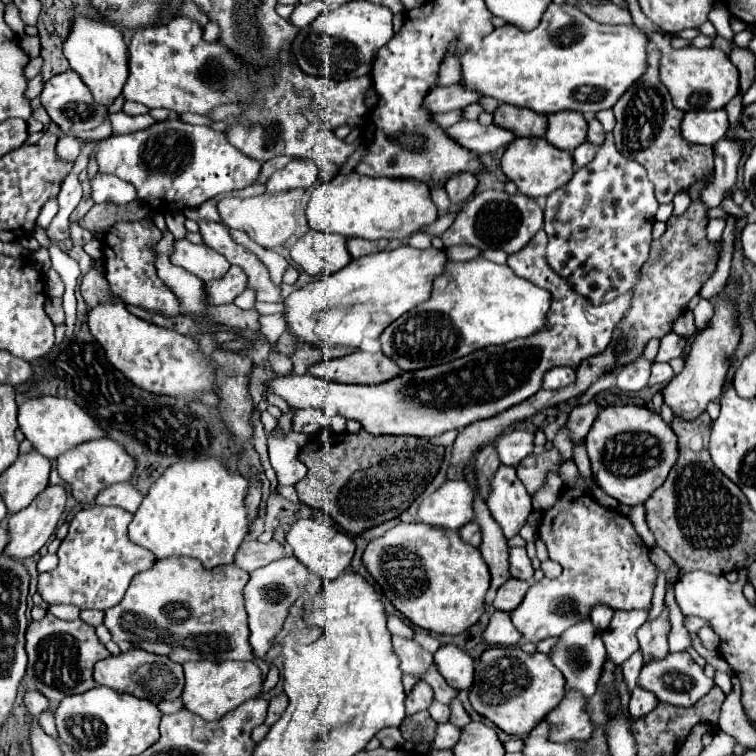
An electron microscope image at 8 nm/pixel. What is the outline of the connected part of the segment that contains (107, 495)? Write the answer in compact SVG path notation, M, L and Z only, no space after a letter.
M129 482L125 484L113 484L109 488L105 488L99 496L97 496L97 504L103 506L117 506L123 508L127 512L135 512L139 508L139 504L143 502L143 494Z

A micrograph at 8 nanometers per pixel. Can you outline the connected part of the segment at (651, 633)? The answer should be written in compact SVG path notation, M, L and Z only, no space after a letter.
M663 610L663 614L655 622L645 622L637 630L637 639L645 664L649 664L651 660L661 660L665 652L669 652L667 634L669 634L669 612L667 610Z

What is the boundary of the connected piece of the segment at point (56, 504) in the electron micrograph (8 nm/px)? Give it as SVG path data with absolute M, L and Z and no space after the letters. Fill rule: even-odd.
M47 486L27 508L11 514L7 520L9 544L5 546L3 554L7 554L13 560L21 560L21 562L31 558L33 554L37 554L39 548L49 540L49 536L57 528L57 522L65 508L65 500L67 500L67 490L63 486Z

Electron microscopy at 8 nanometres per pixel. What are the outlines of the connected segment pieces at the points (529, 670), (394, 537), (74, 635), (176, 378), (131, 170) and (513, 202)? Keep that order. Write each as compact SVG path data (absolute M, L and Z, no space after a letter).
M489 648L475 664L475 680L469 688L473 710L491 720L505 734L525 736L565 696L565 678L547 654L527 654L521 648Z
M423 522L397 524L367 544L363 564L391 604L415 626L433 634L461 634L483 614L483 600L491 580L487 564L481 552L465 544L453 530Z
M45 614L43 620L33 620L27 626L27 680L53 704L59 704L65 696L83 694L95 686L93 666L95 662L109 658L107 648L97 640L95 628L83 620L59 620L53 614Z
M113 294L111 300L89 308L87 326L105 348L107 360L139 388L153 394L181 396L185 400L193 400L193 392L211 392L213 368L201 358L193 340L131 314L119 296Z
M163 120L147 130L125 134L125 136L113 136L99 144L99 148L93 152L97 158L99 170L107 174L115 174L121 180L129 182L137 190L137 198L145 202L155 212L165 210L183 210L183 208L195 208L217 194L227 194L233 190L247 188L255 182L255 178L261 172L259 160L249 160L249 156L243 156L235 146L231 146L223 132L215 132L209 126L191 126L183 124L179 120Z
M487 190L477 194L465 204L465 208L457 214L455 222L451 224L451 228L441 234L441 240L445 248L467 244L467 246L477 246L481 250L499 248L507 254L513 254L519 252L541 226L543 226L543 210L533 198L523 194L511 196L507 192Z

